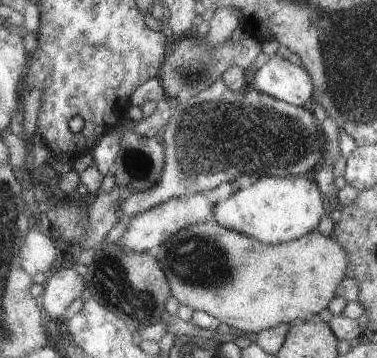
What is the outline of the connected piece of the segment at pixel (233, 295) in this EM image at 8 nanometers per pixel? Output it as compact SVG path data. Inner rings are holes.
M210 216L204 221L184 226L181 230L178 230L175 234L172 234L168 239L165 239L156 249L153 251L153 256L157 259L165 278L167 279L170 296L174 298L180 305L189 306L193 311L201 311L213 318L216 318L220 323L227 324L232 332L248 335L252 337L263 329L275 326L279 323L289 323L295 318L299 320L307 321L316 318L317 313L323 308L326 308L327 303L334 297L334 288L341 282L344 276L345 267L347 264L347 257L344 248L336 242L333 236L323 236L313 230L300 236L299 238L279 243L276 245L265 244L255 240L254 238L247 237L244 234L225 230L222 226L219 226Z

